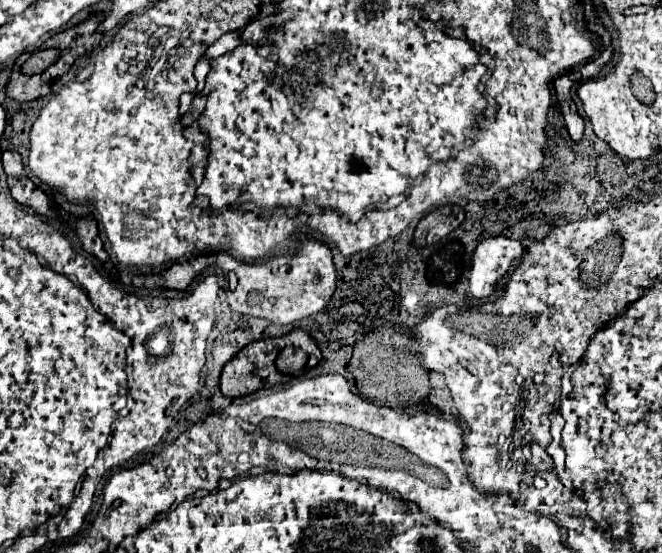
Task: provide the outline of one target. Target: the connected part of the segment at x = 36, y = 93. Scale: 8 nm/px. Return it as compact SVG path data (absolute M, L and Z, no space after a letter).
M14 68L6 84L6 94L16 102L30 102L40 96L46 96L48 92L50 92L50 82L44 82L40 74L24 76L18 68Z

